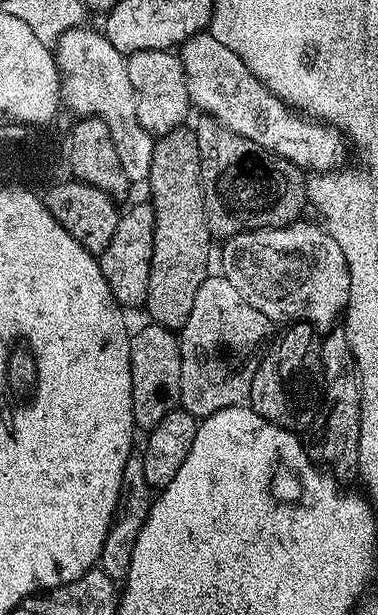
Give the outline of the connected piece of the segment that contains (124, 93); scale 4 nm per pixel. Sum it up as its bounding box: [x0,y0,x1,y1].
[55,25,154,184]

